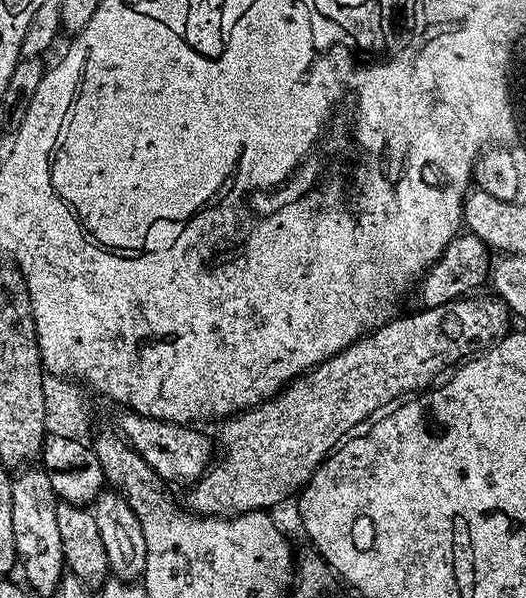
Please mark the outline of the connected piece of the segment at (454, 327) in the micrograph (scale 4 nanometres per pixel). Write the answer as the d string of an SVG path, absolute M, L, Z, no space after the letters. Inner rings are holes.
M462 296L442 306L421 308L418 314L405 314L402 318L390 317L389 321L358 342L351 343L343 352L331 356L308 374L294 378L276 397L266 398L258 406L232 415L222 425L226 426L221 430L221 442L219 438L220 449L221 446L225 449L225 455L222 458L220 455L190 489L193 491L189 494L188 505L198 514L232 516L252 510L268 511L273 508L269 506L287 501L293 493L294 497L342 439L358 429L356 426L360 422L368 423L374 415L392 407L398 400L430 389L436 374L456 367L505 337L510 329L509 307L496 296L473 297L477 296Z

